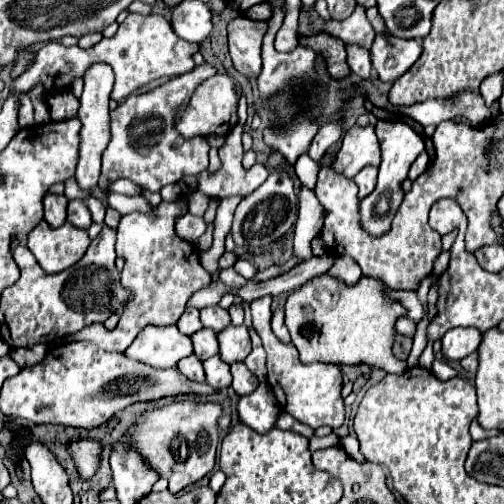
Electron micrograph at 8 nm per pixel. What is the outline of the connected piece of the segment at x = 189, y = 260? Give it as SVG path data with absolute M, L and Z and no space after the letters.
M160 203L154 207L154 217L142 213L130 213L120 219L118 225L118 241L116 241L116 255L126 261L122 269L122 287L130 293L130 299L124 303L124 311L120 315L118 325L108 331L100 323L92 323L78 333L68 335L68 339L86 339L98 343L100 349L110 351L124 351L134 337L144 329L148 323L152 325L174 325L178 315L184 313L188 299L208 287L210 273L200 265L198 251L192 243L182 241L174 233L174 219L188 211L186 203Z

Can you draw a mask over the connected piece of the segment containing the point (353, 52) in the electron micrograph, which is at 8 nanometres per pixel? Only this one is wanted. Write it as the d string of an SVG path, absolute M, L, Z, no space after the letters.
M346 47L348 51L348 65L352 73L358 77L370 77L372 71L372 61L370 61L370 51L364 51L362 47Z

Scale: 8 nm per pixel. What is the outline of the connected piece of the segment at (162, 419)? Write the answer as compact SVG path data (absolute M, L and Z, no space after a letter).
M172 401L162 407L148 409L136 417L136 421L126 429L124 441L114 441L112 449L118 443L128 443L136 453L142 455L146 465L154 469L160 477L168 479L168 491L178 493L180 489L196 483L206 473L212 471L216 459L216 445L220 439L218 419L222 417L220 403L196 403L196 401Z

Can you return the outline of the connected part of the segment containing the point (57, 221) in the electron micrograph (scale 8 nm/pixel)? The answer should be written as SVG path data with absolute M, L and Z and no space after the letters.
M46 195L44 197L44 219L50 227L60 227L66 221L68 199L64 195Z

